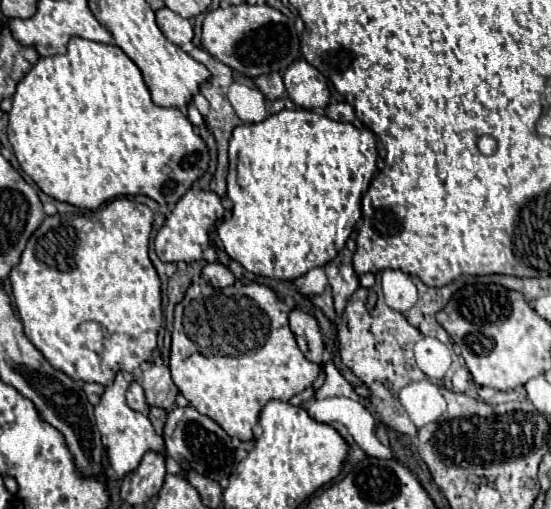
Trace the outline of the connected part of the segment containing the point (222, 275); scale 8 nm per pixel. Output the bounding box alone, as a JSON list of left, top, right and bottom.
[201,261,233,287]

